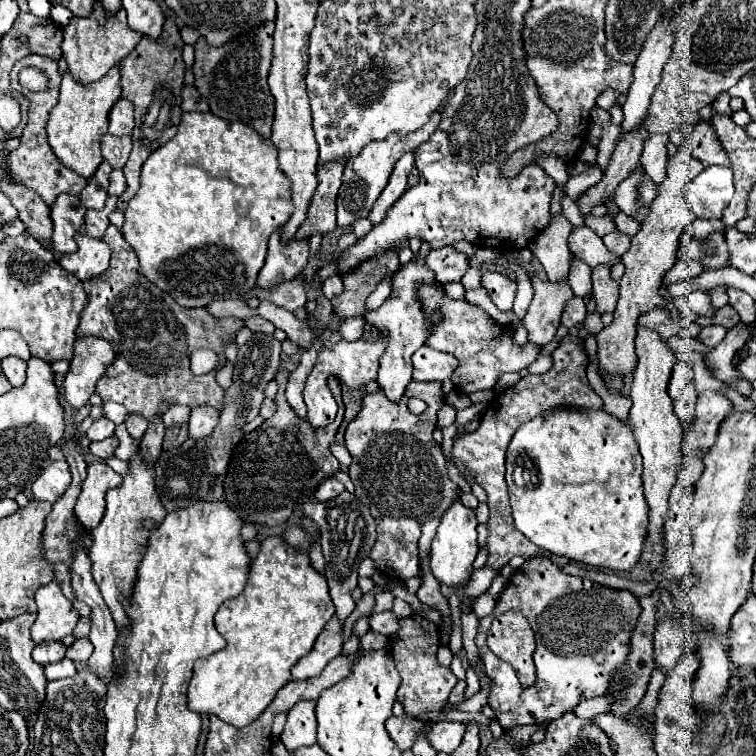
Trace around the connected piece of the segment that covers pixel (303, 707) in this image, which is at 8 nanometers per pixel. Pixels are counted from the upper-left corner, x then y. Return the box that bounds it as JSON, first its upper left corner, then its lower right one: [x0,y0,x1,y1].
[280,700,316,752]

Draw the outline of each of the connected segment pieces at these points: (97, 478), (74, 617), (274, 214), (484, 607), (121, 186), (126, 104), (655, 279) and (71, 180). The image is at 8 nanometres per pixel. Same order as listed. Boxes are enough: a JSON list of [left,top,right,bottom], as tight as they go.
[[76,462,122,530],[32,580,80,644],[122,112,294,308],[474,592,496,618],[108,170,126,196],[108,98,134,136],[596,146,704,376],[10,54,86,206]]

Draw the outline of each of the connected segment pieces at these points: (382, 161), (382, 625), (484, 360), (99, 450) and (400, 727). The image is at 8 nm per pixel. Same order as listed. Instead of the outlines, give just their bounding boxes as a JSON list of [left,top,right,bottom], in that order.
[[336,112,440,228],[370,610,400,636],[418,286,540,394],[90,436,118,460],[386,716,426,750]]

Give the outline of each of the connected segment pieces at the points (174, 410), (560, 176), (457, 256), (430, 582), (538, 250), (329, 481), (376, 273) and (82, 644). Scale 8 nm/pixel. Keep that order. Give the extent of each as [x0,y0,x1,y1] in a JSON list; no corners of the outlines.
[[164,404,190,426],[538,158,568,192],[426,246,468,284],[416,560,450,618],[530,216,570,282],[316,478,346,502],[330,248,400,320],[66,638,92,662]]

